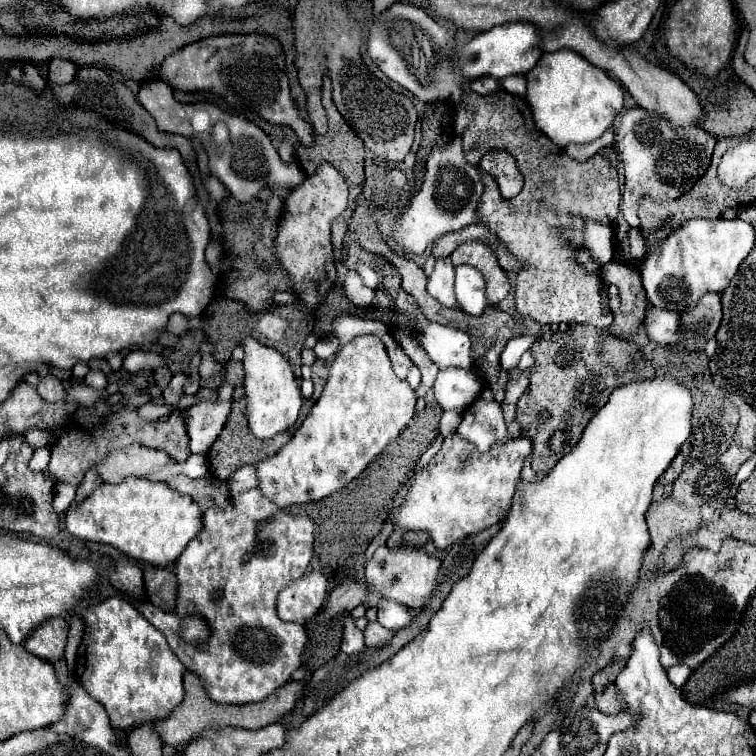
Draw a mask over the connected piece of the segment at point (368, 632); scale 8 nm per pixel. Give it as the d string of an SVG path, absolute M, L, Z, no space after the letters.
M370 621L364 629L364 641L366 641L366 647L382 647L390 641L392 633L382 627L378 621Z

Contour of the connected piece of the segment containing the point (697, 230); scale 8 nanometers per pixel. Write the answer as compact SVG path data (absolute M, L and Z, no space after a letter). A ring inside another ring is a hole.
M690 219L682 227L672 231L668 235L668 239L662 243L662 249L658 249L658 253L654 253L650 259L646 259L640 265L646 297L656 309L676 311L676 313L688 311L688 309L696 307L698 299L704 293L724 291L728 287L728 283L732 281L732 277L736 275L740 263L748 257L748 253L752 249L754 249L754 227L742 219L732 219L732 221L728 221L728 219Z

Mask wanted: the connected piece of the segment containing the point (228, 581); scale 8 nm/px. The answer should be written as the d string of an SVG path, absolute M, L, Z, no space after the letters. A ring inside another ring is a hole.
M248 489L242 495L230 499L228 507L210 507L202 517L202 531L188 543L176 561L178 575L178 605L176 611L162 611L152 603L140 603L138 611L164 633L170 649L178 659L196 675L200 675L204 689L216 703L254 703L266 699L274 689L282 687L294 669L300 667L302 651L306 647L304 625L282 621L276 613L276 599L282 585L290 585L300 579L312 557L314 523L304 515L288 515L280 511L270 499L262 497L258 489ZM184 617L202 617L210 625L208 645L188 645L180 631L178 621Z

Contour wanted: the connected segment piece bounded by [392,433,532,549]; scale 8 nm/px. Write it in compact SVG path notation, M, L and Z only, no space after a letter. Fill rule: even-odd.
M456 433L448 435L430 465L414 477L406 503L392 513L394 529L424 529L438 549L446 549L462 537L504 521L512 507L524 459L530 453L532 441L526 437L516 437L502 445L494 445L488 453L478 453L470 441Z

